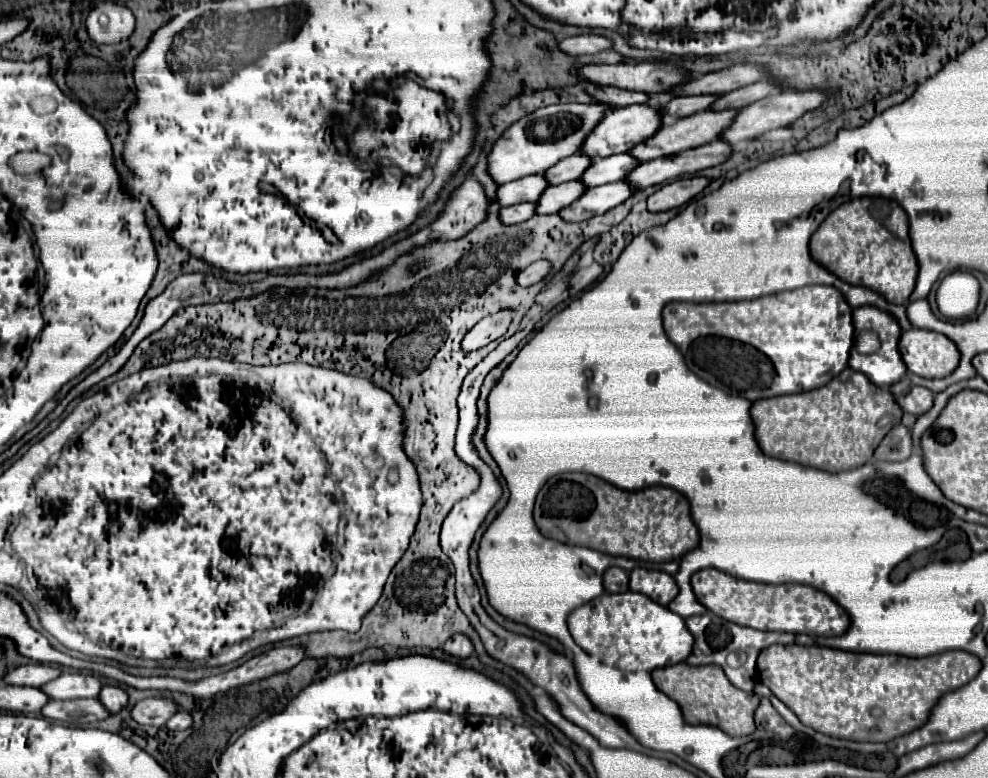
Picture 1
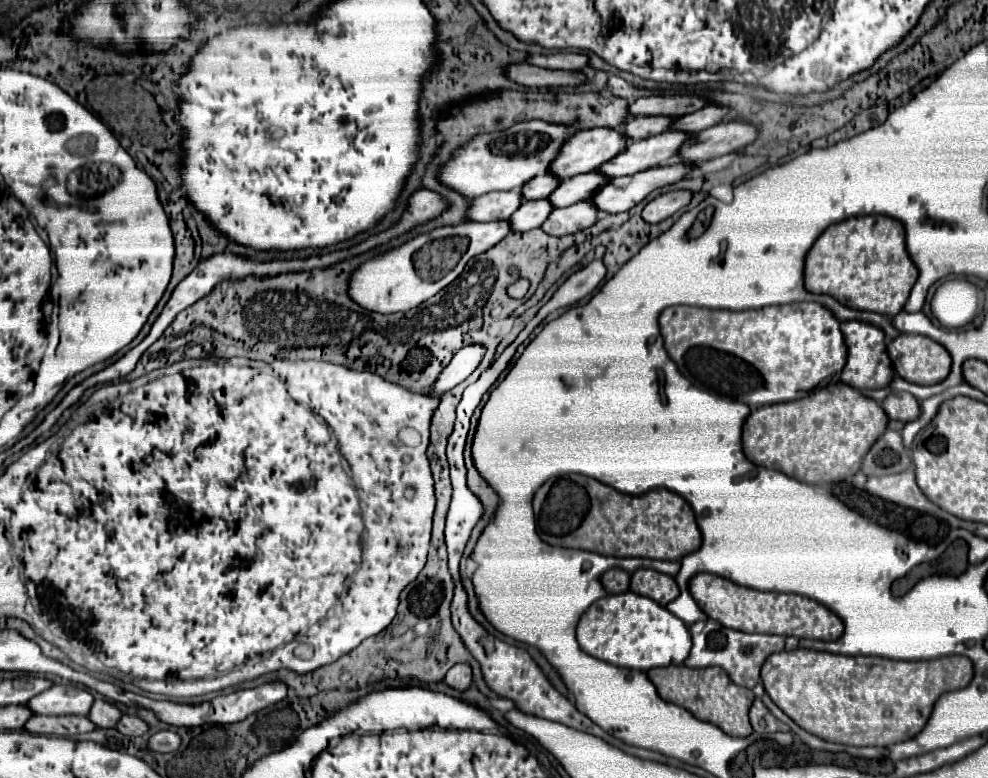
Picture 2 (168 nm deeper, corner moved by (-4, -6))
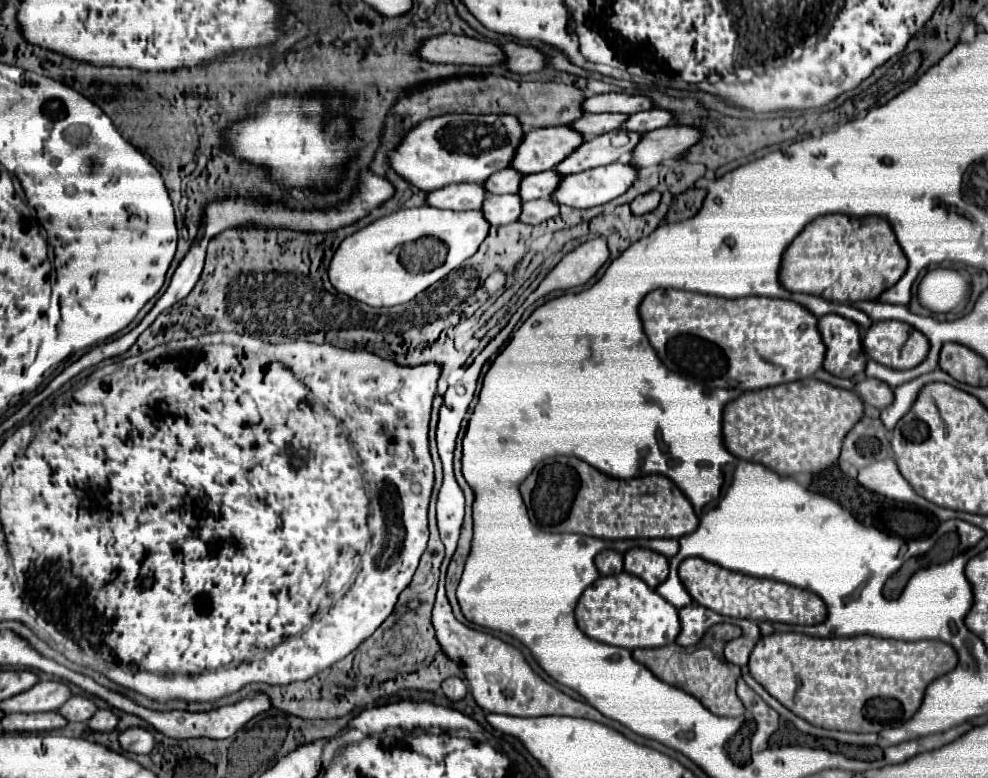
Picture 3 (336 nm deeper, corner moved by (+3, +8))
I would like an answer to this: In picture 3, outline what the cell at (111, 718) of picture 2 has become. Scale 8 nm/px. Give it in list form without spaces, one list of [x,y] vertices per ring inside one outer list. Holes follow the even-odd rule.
[[[71,696],[67,704],[59,708],[59,714],[69,722],[87,722],[95,714],[95,704],[85,696]]]

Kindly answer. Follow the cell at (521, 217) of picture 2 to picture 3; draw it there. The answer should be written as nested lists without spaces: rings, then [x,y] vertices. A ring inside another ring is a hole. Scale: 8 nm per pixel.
[[[503,194],[503,196],[485,196],[483,200],[483,218],[491,226],[505,226],[519,218],[521,200],[517,194]]]

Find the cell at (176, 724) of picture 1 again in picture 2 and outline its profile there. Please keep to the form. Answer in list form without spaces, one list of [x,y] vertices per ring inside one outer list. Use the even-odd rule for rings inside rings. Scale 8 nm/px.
[[[162,730],[150,738],[150,750],[154,752],[172,752],[180,746],[180,736],[172,730]]]

